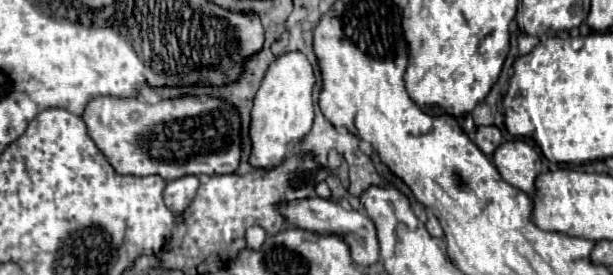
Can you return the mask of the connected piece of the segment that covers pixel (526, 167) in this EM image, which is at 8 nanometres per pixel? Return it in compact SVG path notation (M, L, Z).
M507 141L507 143L501 143L495 149L495 153L493 153L493 163L495 163L497 171L501 173L501 177L509 185L525 191L529 197L533 195L533 181L541 173L541 157L527 141Z

